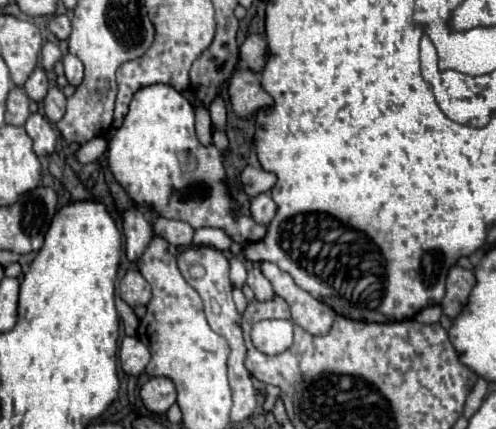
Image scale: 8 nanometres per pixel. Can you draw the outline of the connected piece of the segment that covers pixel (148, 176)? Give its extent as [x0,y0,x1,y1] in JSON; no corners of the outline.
[104,83,266,243]

